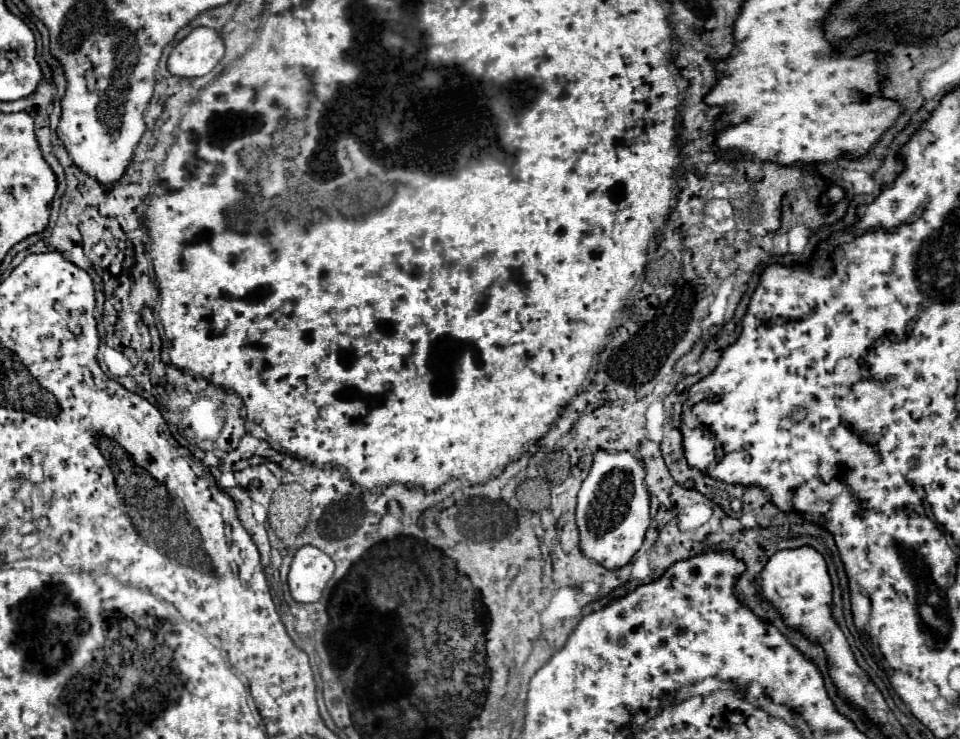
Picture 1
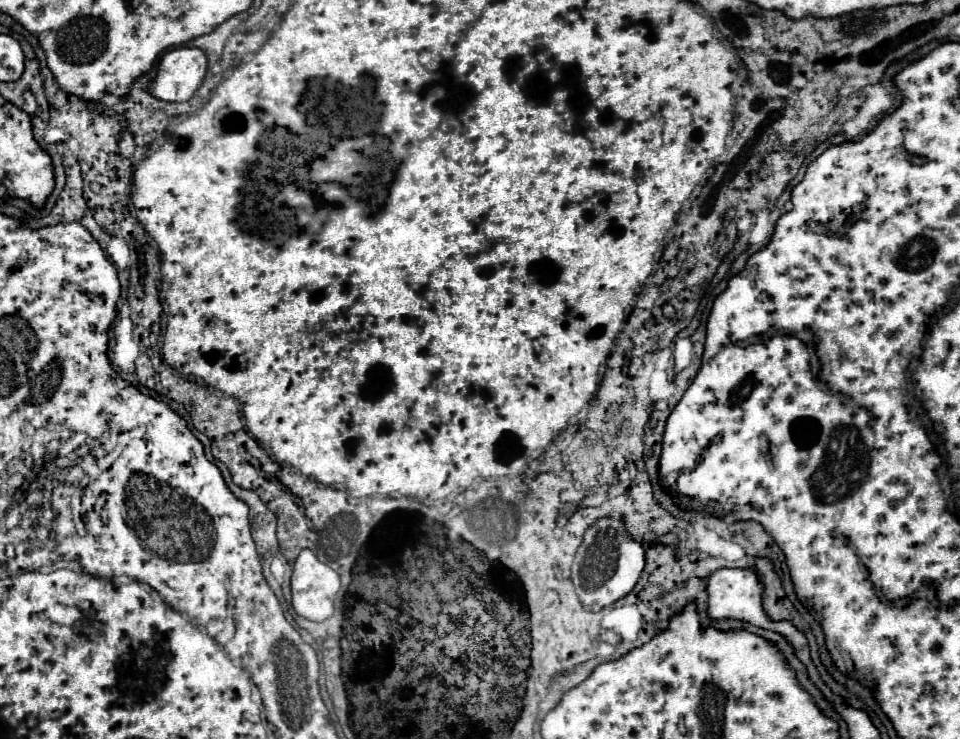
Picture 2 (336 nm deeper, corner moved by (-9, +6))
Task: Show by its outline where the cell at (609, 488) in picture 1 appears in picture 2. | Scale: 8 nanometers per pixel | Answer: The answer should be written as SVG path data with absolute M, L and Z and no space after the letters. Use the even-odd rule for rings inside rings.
M601 518L585 534L581 548L577 550L571 566L571 580L575 592L589 612L599 612L605 606L625 598L637 584L645 566L645 550L639 542L627 536L627 528L621 518Z

